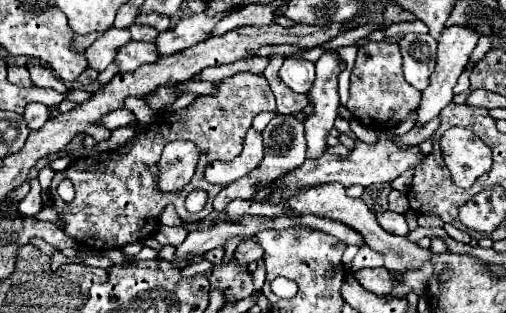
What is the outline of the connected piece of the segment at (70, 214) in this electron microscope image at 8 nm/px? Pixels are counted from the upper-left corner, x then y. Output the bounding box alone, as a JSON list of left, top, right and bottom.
[49,71,275,251]

